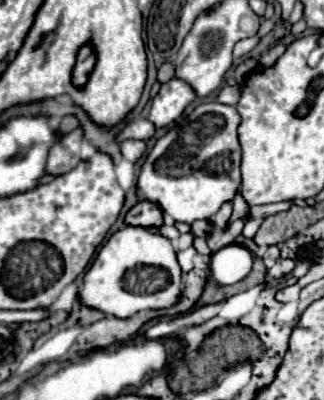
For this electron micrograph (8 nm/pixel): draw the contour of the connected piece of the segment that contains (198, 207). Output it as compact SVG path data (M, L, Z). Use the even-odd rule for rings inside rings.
M219 102L197 106L191 116L179 122L179 126L173 126L165 136L161 136L147 154L137 178L139 200L157 204L161 212L171 216L175 222L191 224L215 214L239 188L241 150L237 126L239 114L233 106Z

